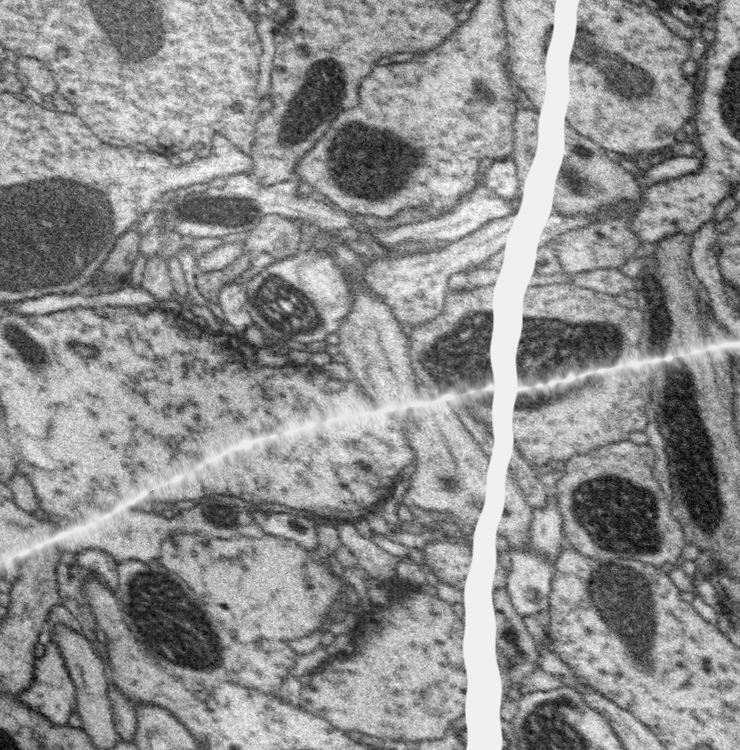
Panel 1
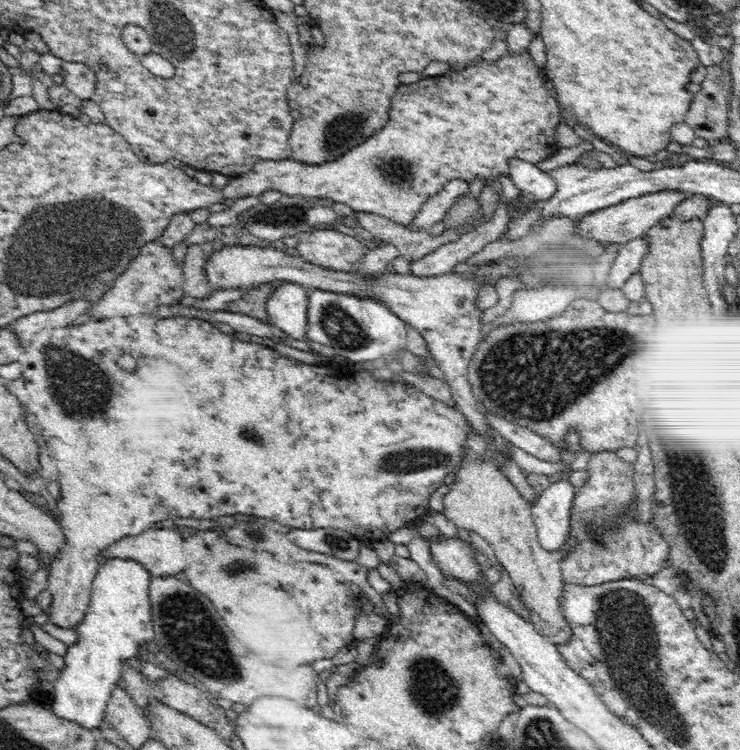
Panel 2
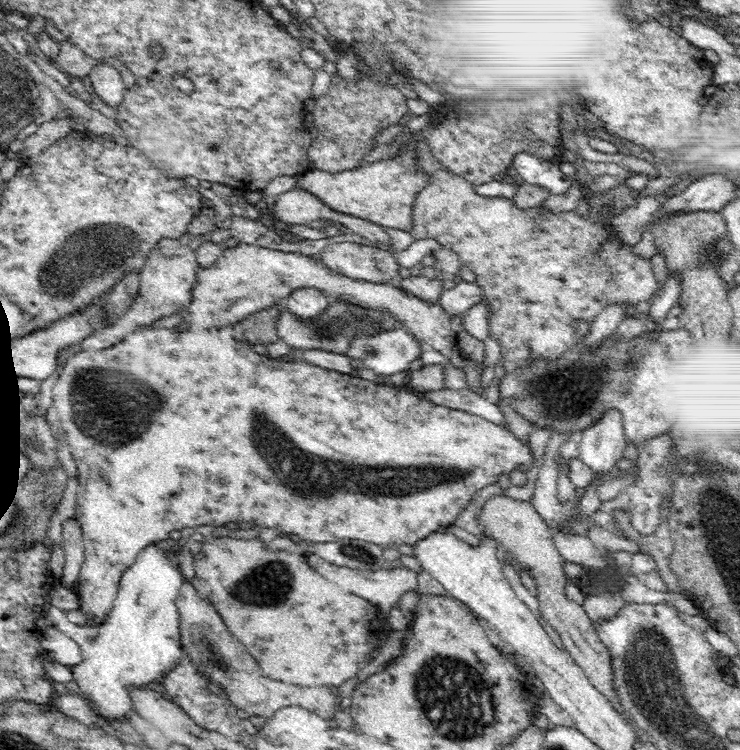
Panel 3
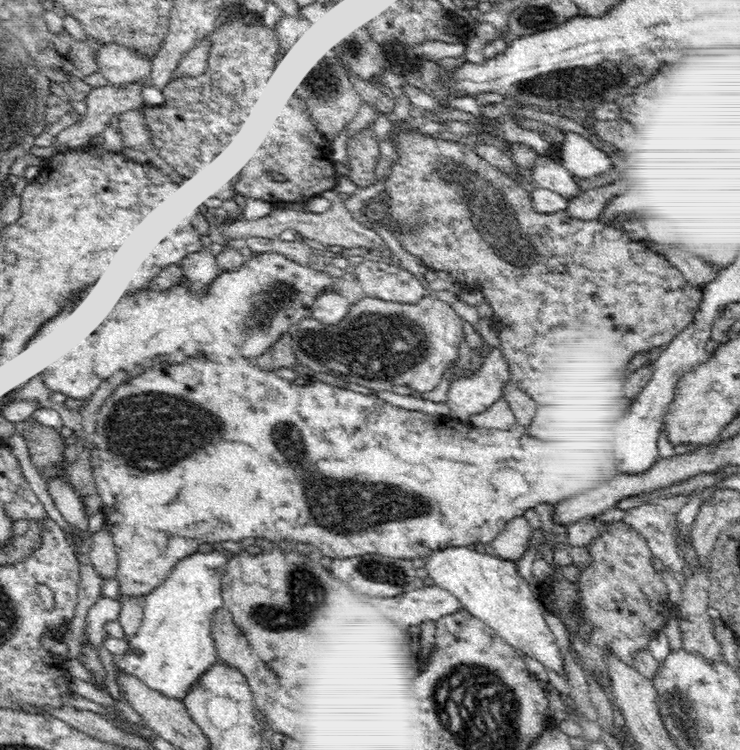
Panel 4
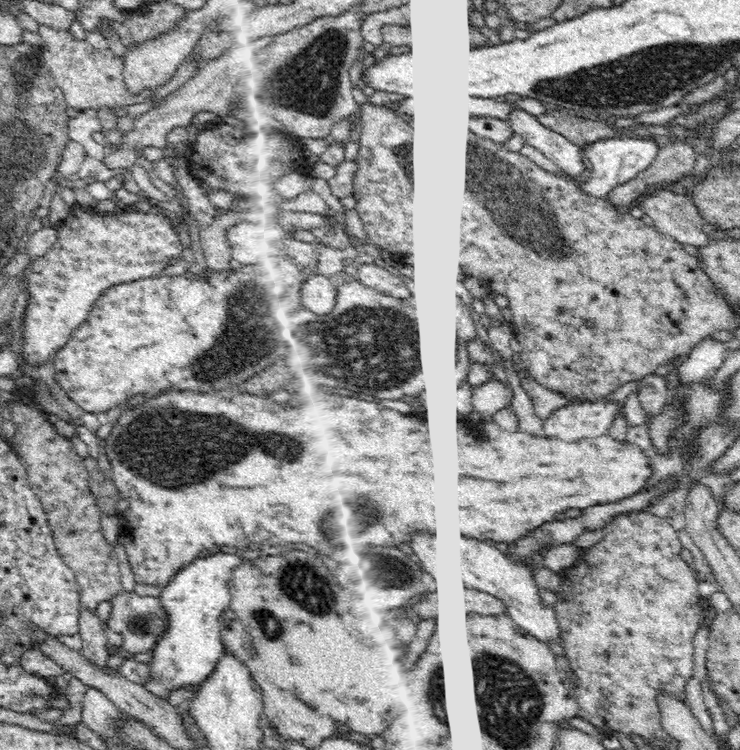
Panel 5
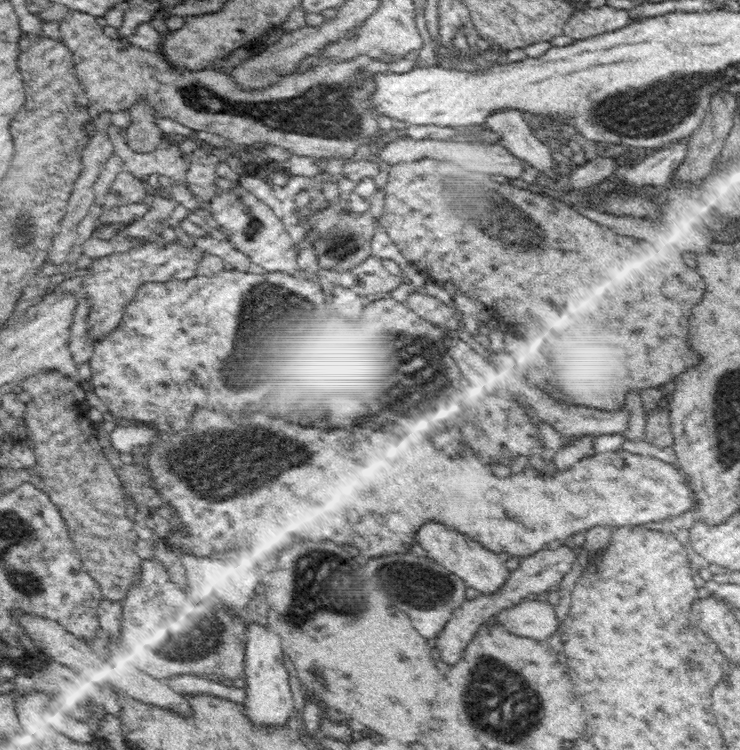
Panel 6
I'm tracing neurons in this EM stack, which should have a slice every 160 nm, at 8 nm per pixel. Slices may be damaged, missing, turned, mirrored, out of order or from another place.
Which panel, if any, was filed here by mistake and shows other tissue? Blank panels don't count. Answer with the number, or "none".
none

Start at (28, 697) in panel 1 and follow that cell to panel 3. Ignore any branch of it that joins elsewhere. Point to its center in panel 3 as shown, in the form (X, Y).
(141, 643)

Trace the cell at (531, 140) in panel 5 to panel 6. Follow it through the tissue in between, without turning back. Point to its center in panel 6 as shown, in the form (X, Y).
(511, 126)

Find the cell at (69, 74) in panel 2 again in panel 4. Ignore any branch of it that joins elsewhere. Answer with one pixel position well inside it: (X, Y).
(120, 65)

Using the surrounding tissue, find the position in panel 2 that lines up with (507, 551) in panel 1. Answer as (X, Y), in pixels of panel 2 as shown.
(489, 552)

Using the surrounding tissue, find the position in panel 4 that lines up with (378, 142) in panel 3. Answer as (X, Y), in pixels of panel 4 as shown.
(388, 152)

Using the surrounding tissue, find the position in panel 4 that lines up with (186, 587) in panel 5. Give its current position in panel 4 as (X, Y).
(202, 588)

